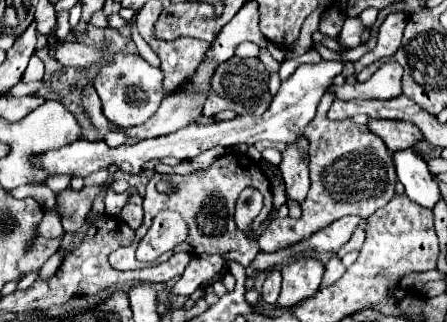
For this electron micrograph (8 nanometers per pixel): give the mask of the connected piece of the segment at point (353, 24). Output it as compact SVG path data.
M347 17L345 23L343 23L343 31L341 31L341 35L339 35L339 41L341 41L347 49L353 49L353 47L357 47L357 45L361 43L361 35L363 35L365 29L369 29L369 27L365 27L365 25L359 21L359 17Z

